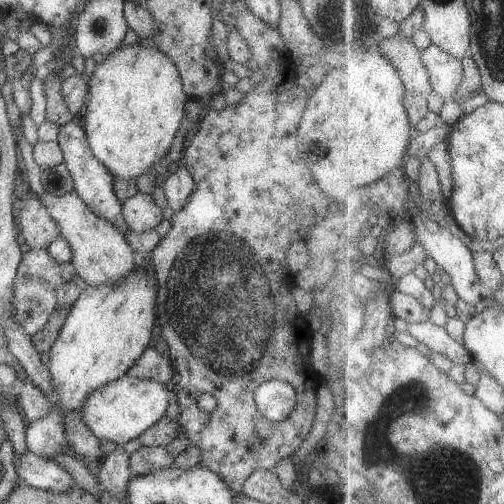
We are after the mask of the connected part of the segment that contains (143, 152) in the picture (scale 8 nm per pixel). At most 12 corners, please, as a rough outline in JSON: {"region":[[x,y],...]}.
{"region":[[135,42],[95,66],[83,131],[114,179],[184,125],[178,71]]}

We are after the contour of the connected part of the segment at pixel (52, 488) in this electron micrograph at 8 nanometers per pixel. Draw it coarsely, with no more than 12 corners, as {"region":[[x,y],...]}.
{"region":[[28,451],[15,471],[26,486],[65,493],[74,479],[54,461]]}

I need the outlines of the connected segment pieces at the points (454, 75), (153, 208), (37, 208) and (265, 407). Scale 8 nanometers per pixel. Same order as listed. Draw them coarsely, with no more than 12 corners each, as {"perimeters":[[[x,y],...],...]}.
{"perimeters":[[[435,44],[422,52],[434,93],[453,100],[462,60]],[[140,191],[121,204],[128,231],[143,233],[162,222],[161,210]],[[36,195],[22,200],[19,230],[29,249],[47,249],[60,234]],[[280,379],[253,392],[257,411],[271,423],[296,406],[294,389]]]}

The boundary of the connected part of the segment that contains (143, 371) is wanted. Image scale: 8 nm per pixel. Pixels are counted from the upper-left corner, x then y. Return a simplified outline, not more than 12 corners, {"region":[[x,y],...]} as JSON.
{"region":[[147,346],[126,375],[165,383],[166,355]]}

